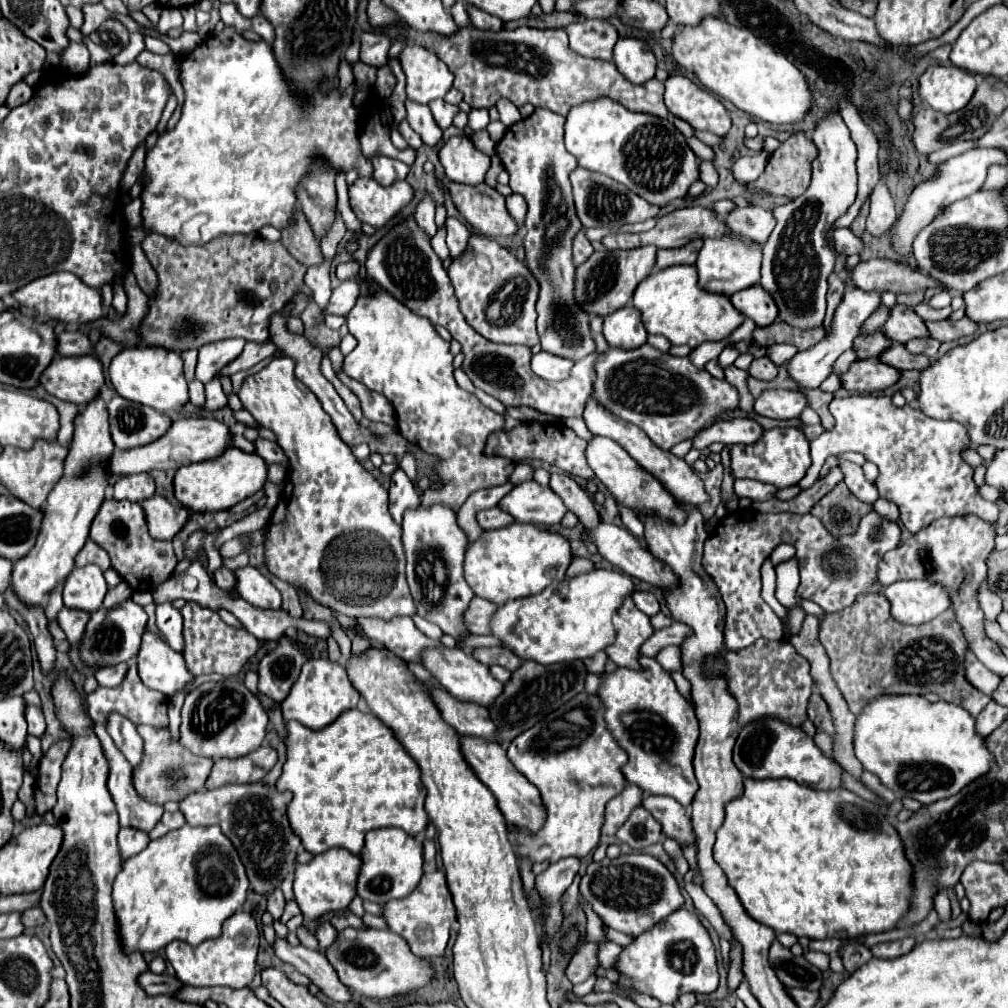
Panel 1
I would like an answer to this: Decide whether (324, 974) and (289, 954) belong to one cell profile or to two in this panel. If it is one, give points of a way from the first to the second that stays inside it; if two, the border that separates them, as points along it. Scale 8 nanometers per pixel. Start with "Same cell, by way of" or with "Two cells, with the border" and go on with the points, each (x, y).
Same cell, by way of (312, 971)

